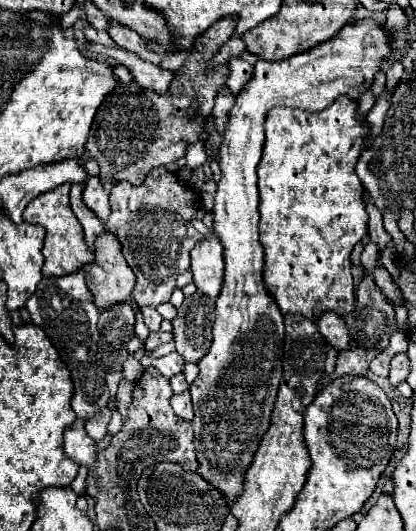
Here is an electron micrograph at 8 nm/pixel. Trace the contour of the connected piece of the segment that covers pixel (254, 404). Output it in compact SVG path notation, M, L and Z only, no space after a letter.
M368 18L368 20L356 20L346 24L334 38L308 48L296 56L268 62L258 60L254 64L252 78L248 84L240 90L236 96L236 104L228 112L228 122L224 126L222 134L222 146L220 146L220 170L222 178L218 182L216 198L214 198L214 232L220 238L224 246L224 262L226 262L226 274L224 274L224 286L216 298L216 320L214 320L214 340L208 350L208 354L198 362L200 374L190 386L192 402L194 402L194 432L196 432L196 454L200 462L200 474L204 480L212 482L224 496L228 498L228 504L232 504L232 498L236 498L242 490L244 482L244 470L252 462L252 454L256 452L256 446L260 444L260 438L264 436L264 430L268 430L268 420L272 416L272 406L278 394L280 384L280 366L282 366L282 344L284 344L284 318L278 310L274 298L268 294L264 282L262 282L262 270L264 270L264 250L258 242L258 186L256 186L256 166L262 158L262 146L264 146L264 118L266 112L272 106L288 106L288 108L304 108L304 110L324 110L328 104L332 104L338 96L348 96L350 100L358 102L360 94L364 94L372 82L376 72L382 70L384 62L392 58L392 46L388 32L384 24Z

